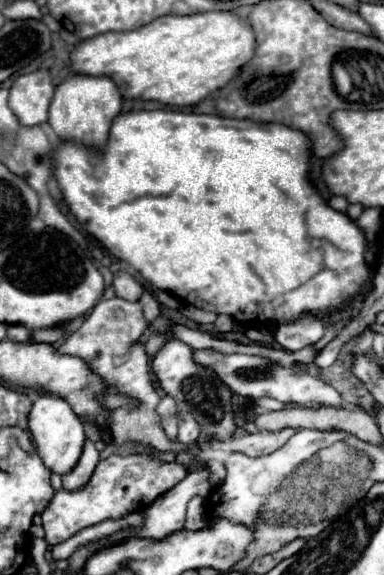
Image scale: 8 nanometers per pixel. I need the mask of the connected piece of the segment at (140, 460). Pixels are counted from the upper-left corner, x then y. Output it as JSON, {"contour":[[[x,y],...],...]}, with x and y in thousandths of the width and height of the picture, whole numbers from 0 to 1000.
{"contour":[[[341,790],[341,793],[284,793],[258,800],[232,838],[195,856],[169,849],[148,852],[133,873],[107,890],[107,908],[117,922],[122,946],[143,950],[206,922],[258,911],[268,904],[299,904],[326,894],[378,887],[404,866],[430,859],[440,849],[466,842],[487,828],[487,814],[461,803],[414,803],[393,790]]]}

